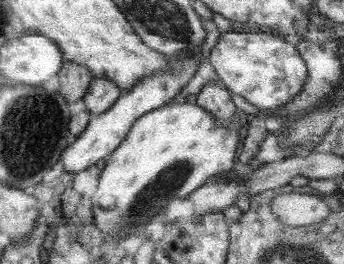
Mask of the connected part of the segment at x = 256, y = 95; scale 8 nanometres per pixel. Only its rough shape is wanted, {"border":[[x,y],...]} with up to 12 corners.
{"border":[[266,29],[221,34],[207,60],[258,114],[309,76],[298,45]]}

